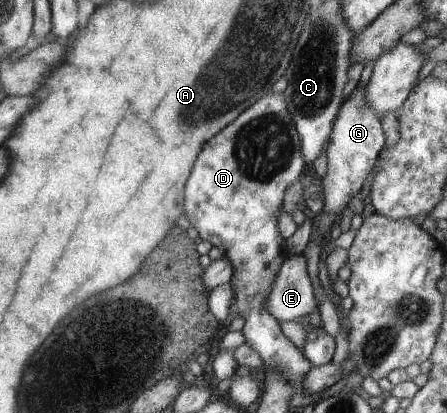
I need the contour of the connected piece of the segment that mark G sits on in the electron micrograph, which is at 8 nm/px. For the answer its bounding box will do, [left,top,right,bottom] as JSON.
[311,85,384,240]

